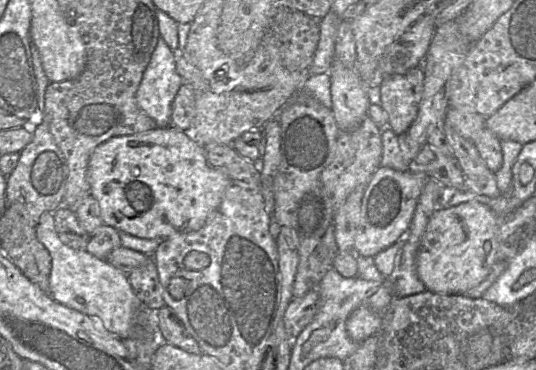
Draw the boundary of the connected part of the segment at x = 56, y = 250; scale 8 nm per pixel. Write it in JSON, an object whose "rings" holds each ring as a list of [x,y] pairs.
{"rings":[[[53,212],[42,213],[35,229],[37,240],[51,257],[49,275],[51,298],[61,305],[100,320],[104,328],[114,336],[124,340],[130,338],[136,314],[142,305],[127,274],[106,260],[99,260],[86,251],[65,245],[55,231]]]}

